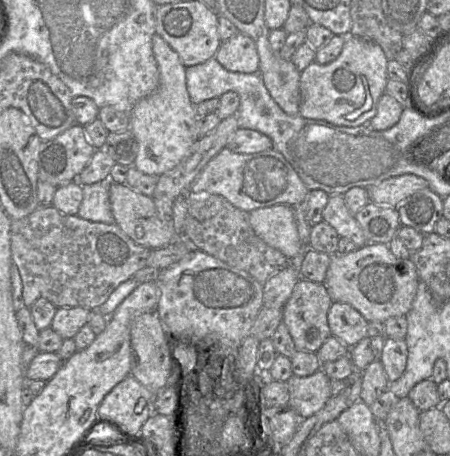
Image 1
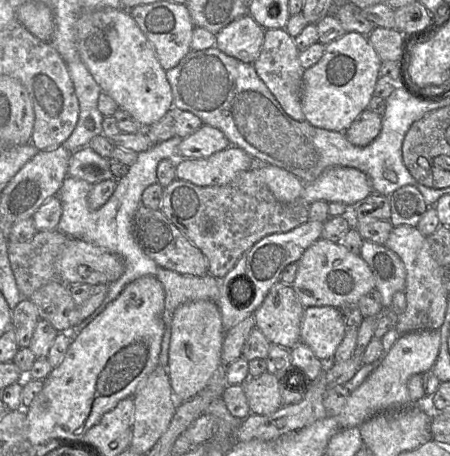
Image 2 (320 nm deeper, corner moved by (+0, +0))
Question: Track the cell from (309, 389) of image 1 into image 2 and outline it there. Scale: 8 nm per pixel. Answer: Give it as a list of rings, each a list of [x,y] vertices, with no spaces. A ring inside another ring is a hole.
[[[263,372],[257,377],[248,377],[242,383],[251,414],[267,415],[282,407],[280,379]]]

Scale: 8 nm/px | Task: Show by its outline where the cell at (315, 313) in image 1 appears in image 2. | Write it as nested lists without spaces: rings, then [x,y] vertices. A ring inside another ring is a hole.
[[[277,282],[254,311],[255,326],[270,343],[292,349],[301,342],[304,309],[291,284]]]

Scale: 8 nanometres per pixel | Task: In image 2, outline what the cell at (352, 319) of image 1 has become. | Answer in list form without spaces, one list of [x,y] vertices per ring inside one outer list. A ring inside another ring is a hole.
[[[332,306],[306,307],[301,321],[300,339],[318,359],[330,363],[346,329],[340,309]]]

